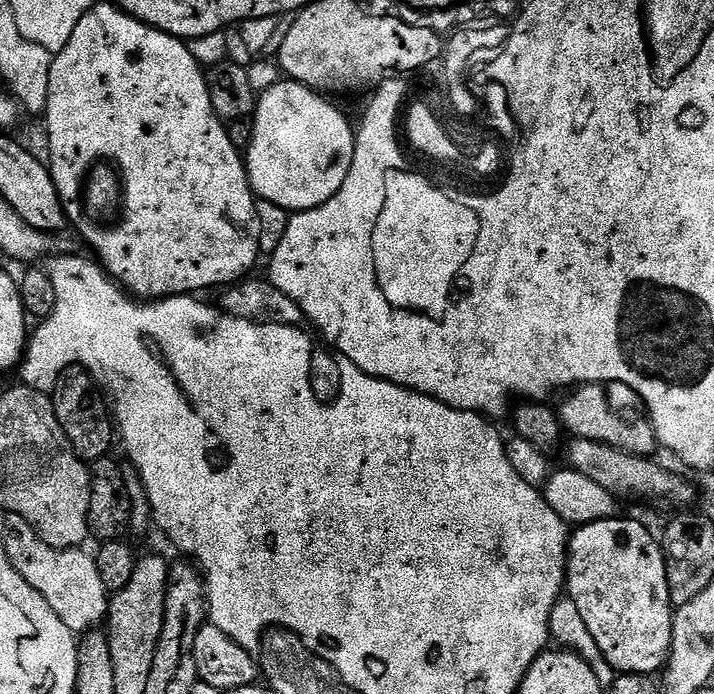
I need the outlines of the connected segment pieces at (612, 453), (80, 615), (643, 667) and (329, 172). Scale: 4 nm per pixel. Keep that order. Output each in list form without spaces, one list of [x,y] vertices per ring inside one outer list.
[[[581,436],[569,439],[568,449],[567,444],[563,449],[564,456],[567,463],[570,465],[572,471],[578,474],[586,474],[586,478],[590,478],[590,482],[598,482],[598,486],[608,489],[612,492],[645,492],[648,496],[653,496],[656,500],[669,500],[672,504],[688,504],[695,498],[696,492],[692,489],[692,484],[688,480],[683,480],[676,472],[671,472],[668,468],[663,468],[660,464],[655,464],[655,459],[647,456],[635,456],[626,450],[618,450],[609,444],[602,442],[594,442],[587,440]]]
[[[10,512],[3,518],[5,520],[2,542],[6,546],[6,554],[8,561],[12,563],[12,568],[18,570],[18,574],[22,574],[22,578],[26,578],[26,582],[30,582],[30,586],[34,586],[34,590],[42,594],[42,598],[46,598],[50,610],[54,610],[54,614],[58,614],[58,618],[66,622],[66,626],[72,633],[83,634],[99,629],[106,620],[106,589],[98,578],[98,566],[95,559],[89,553],[87,556],[83,547],[55,548],[42,542],[42,538],[36,535],[30,522],[26,522],[26,518],[18,514]]]
[[[615,516],[579,525],[568,541],[565,568],[567,597],[574,602],[585,619],[590,634],[607,662],[617,673],[653,675],[667,663],[673,638],[674,605],[668,592],[665,560],[659,539],[640,522]]]
[[[288,78],[283,82],[275,84],[270,90],[259,93],[256,101],[256,110],[251,117],[252,121],[252,141],[246,149],[246,167],[248,170],[248,180],[252,183],[252,191],[261,201],[264,200],[268,204],[273,204],[276,208],[285,208],[285,213],[295,214],[305,212],[311,208],[317,208],[326,203],[330,198],[334,198],[334,194],[338,194],[338,190],[342,190],[342,182],[346,182],[346,174],[350,174],[350,166],[354,162],[354,150],[356,149],[356,133],[354,124],[347,120],[334,105],[331,99],[325,98],[321,93],[307,88],[305,84],[298,84],[295,80]]]

